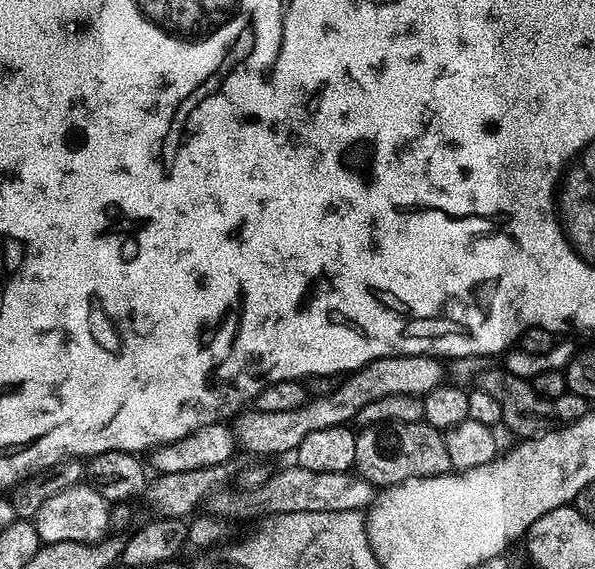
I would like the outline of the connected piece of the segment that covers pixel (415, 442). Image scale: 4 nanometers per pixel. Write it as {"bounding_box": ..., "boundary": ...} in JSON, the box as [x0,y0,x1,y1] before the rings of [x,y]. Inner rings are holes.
{"bounding_box":[354,422,453,489],"boundary":[[[423,422],[377,424],[357,431],[354,458],[358,475],[381,489],[410,479],[447,476],[453,471],[450,453],[446,451],[444,432]]]}

